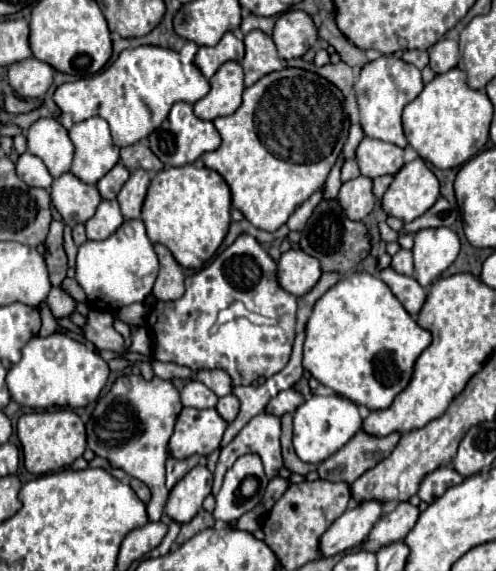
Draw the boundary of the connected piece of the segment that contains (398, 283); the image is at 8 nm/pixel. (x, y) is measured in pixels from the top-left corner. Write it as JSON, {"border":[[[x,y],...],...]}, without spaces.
{"border":[[[386,267],[380,271],[380,279],[390,287],[390,291],[398,297],[398,301],[404,305],[404,309],[410,313],[412,319],[418,317],[424,301],[426,301],[426,291],[424,287],[410,275],[396,273],[392,267]]]}

